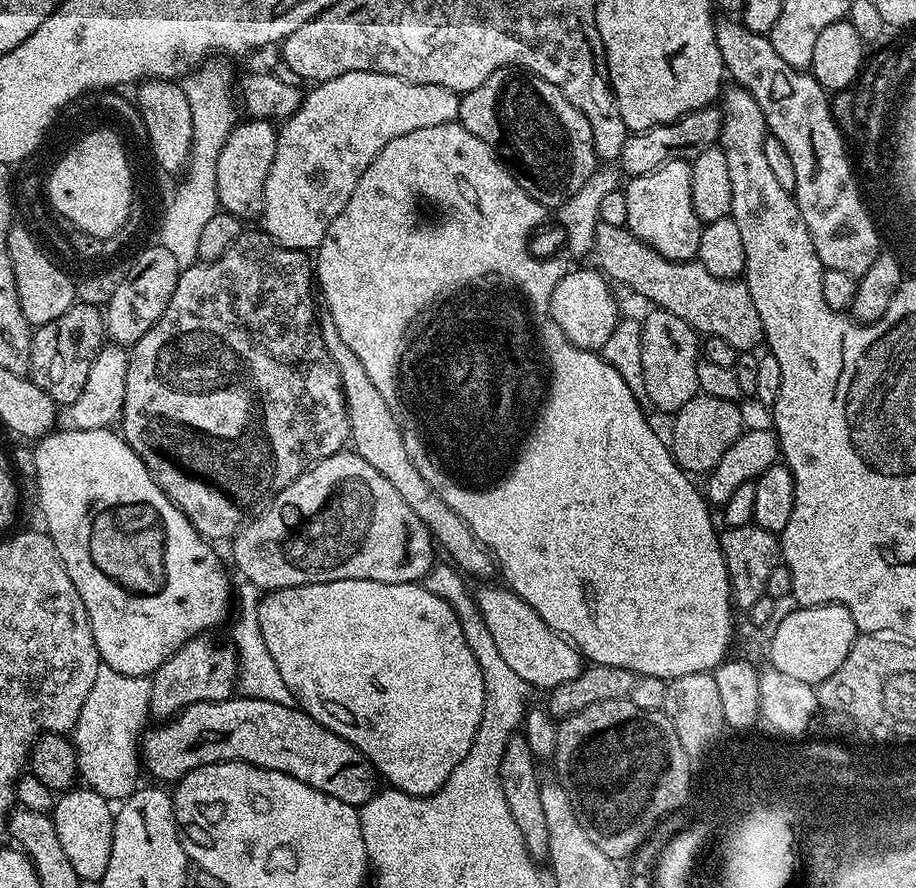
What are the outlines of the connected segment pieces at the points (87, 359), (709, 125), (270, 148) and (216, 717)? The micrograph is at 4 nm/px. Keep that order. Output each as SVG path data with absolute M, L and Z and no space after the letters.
M73 303L72 307L66 310L54 320L41 324L32 333L32 353L30 354L30 378L46 394L50 394L52 401L58 406L71 406L74 398L82 394L86 386L86 377L90 375L90 366L94 358L103 350L106 343L104 330L104 313L95 304Z
M719 107L700 108L697 112L687 112L674 124L659 124L647 128L645 132L629 135L628 140L618 149L619 167L625 177L631 178L650 174L666 162L675 160L691 161L698 153L713 147L720 139L720 121L722 112Z
M248 118L237 123L218 154L216 167L216 193L218 205L223 211L237 216L241 222L248 222L264 211L266 178L276 153L278 128L273 121Z
M240 694L233 699L219 700L213 704L191 704L161 724L164 725L160 729L149 727L138 744L147 775L149 772L160 780L175 782L202 766L242 762L290 774L290 778L298 778L298 782L306 782L306 786L314 786L314 790L330 794L330 798L338 798L338 802L347 804L365 804L378 791L378 773L372 763L352 744L329 728L322 727L313 716L296 706L278 705L276 702L255 700Z

